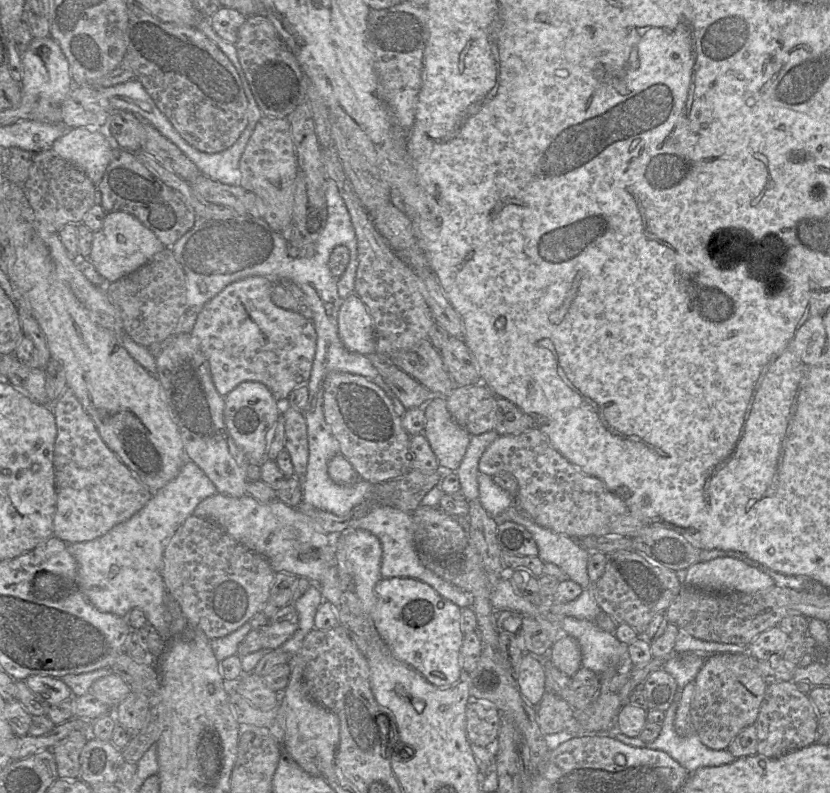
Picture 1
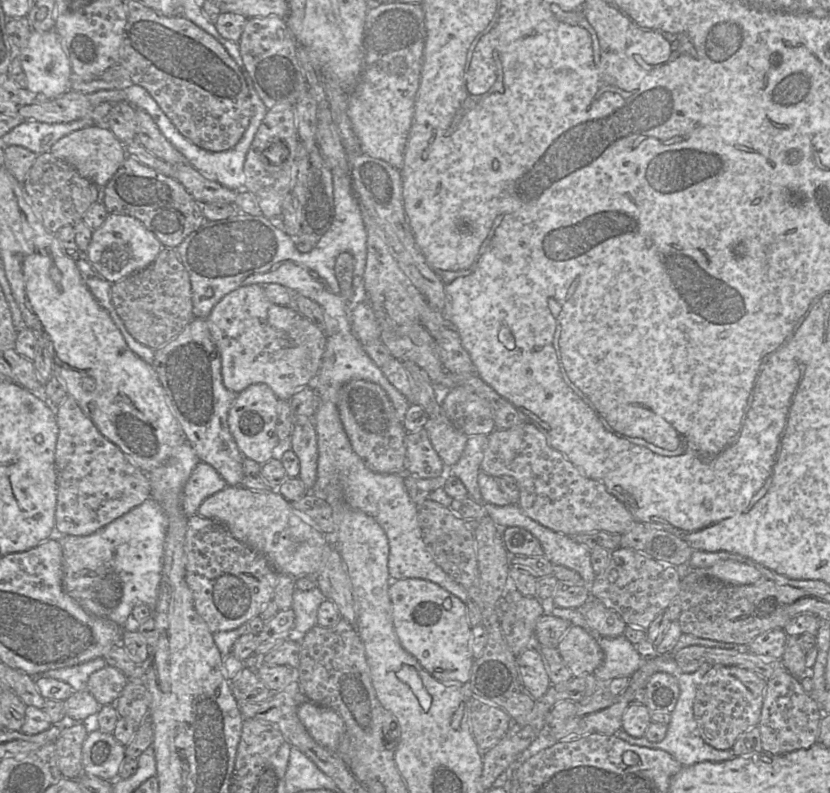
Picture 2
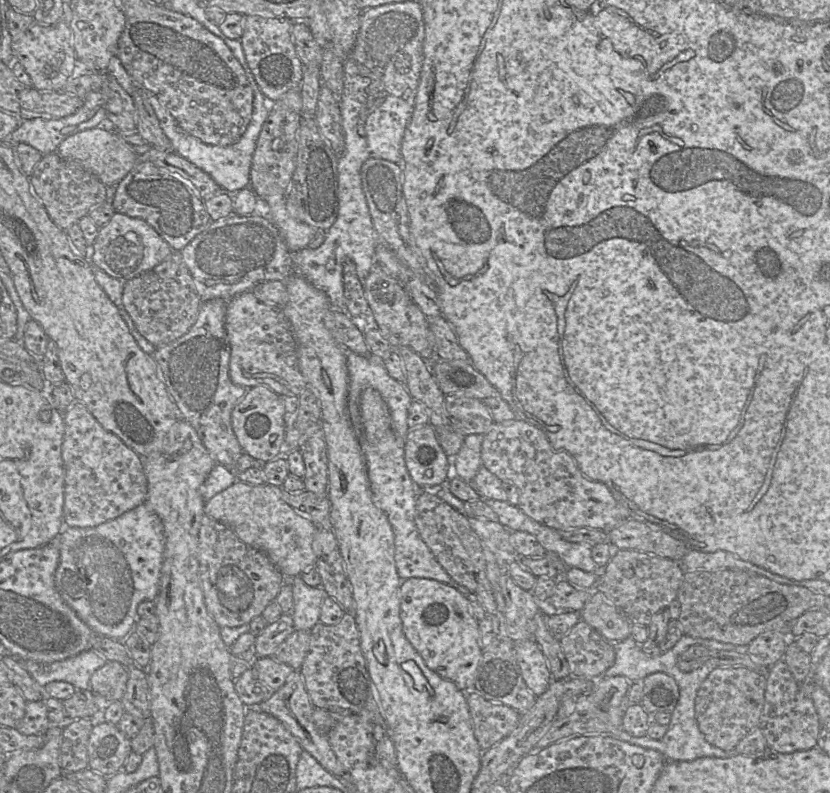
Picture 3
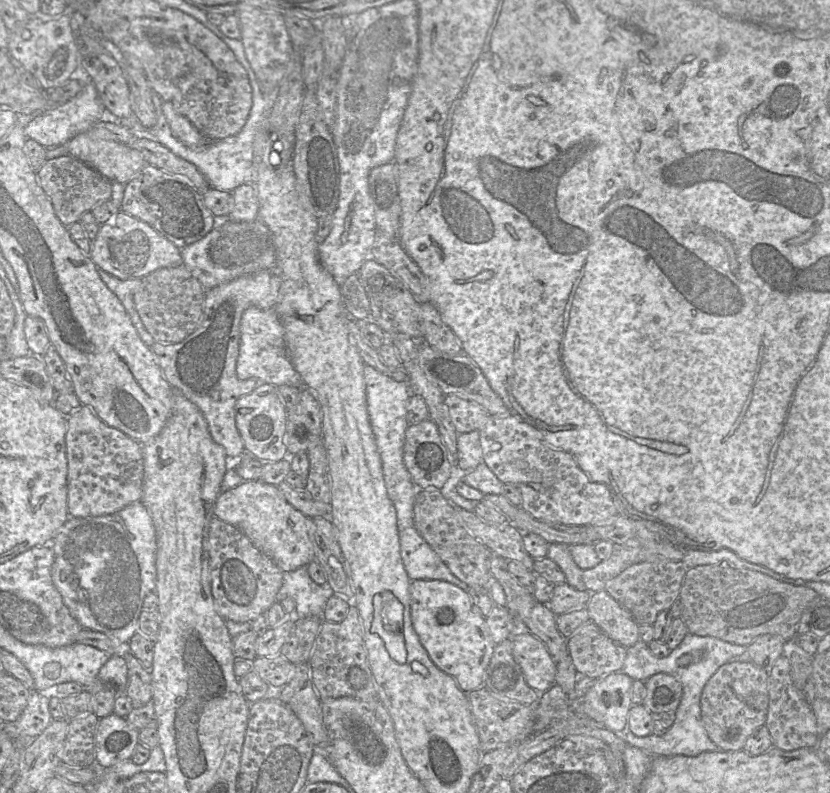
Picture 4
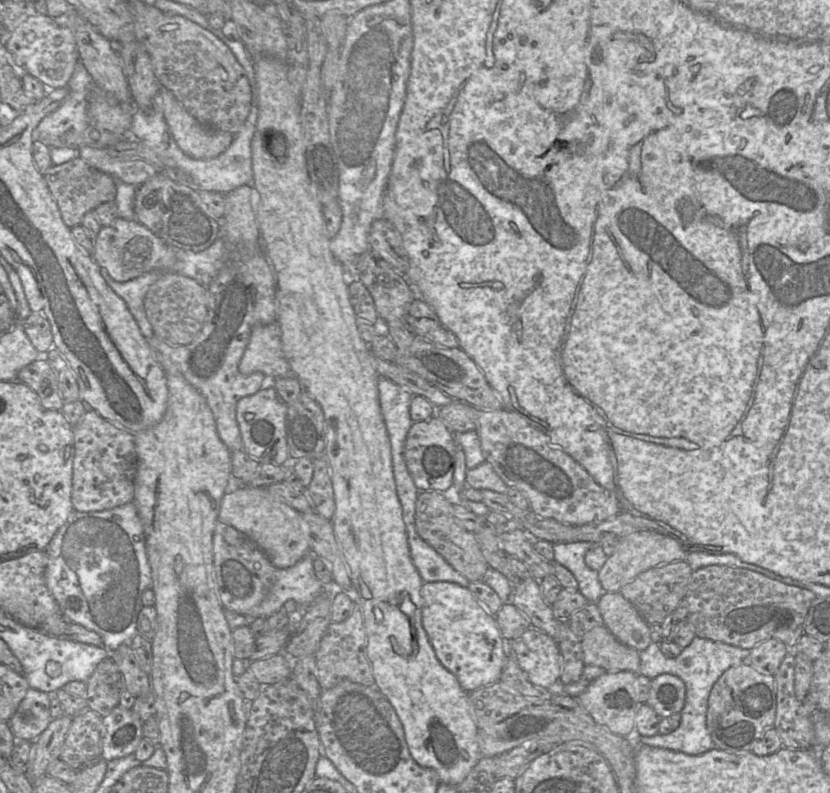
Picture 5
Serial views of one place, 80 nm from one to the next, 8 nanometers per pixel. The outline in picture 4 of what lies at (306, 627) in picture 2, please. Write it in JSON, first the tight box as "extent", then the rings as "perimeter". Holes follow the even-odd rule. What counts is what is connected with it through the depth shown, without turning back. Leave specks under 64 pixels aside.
{"extent":[276,566,334,619],"perimeter":[[[307,566],[299,567],[290,572],[283,572],[283,582],[277,593],[276,601],[281,602],[291,597],[295,602],[295,611],[299,619],[319,617],[327,600],[334,594],[329,583],[316,584],[309,576]]]}

